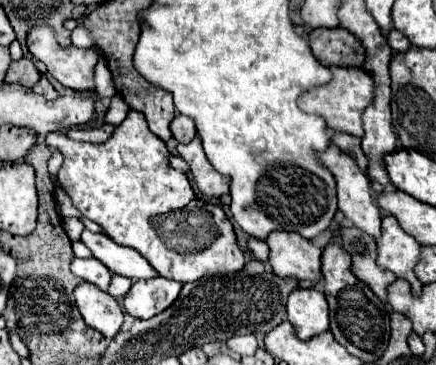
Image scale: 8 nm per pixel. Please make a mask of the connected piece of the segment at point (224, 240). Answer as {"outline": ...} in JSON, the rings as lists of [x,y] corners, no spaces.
{"outline":[[[129,110],[123,124],[119,124],[113,136],[103,144],[75,142],[63,132],[51,136],[47,134],[45,144],[57,148],[63,154],[63,166],[59,168],[57,178],[63,190],[69,194],[73,206],[81,210],[83,216],[97,222],[113,242],[135,248],[141,256],[145,256],[145,260],[151,262],[159,276],[187,284],[201,276],[231,274],[243,270],[245,256],[237,246],[233,226],[225,212],[217,204],[199,200],[185,172],[171,168],[171,152],[167,150],[165,142],[147,128],[145,116],[141,112]]]}

